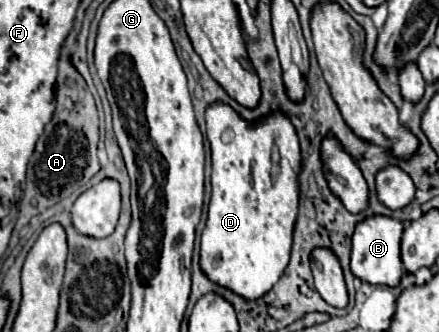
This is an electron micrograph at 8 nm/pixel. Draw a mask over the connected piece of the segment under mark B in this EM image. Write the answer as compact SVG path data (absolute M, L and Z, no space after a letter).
M375 215L365 219L357 225L353 235L353 251L351 251L351 273L367 283L373 285L387 285L397 287L403 275L403 263L399 257L399 245L401 245L401 233L403 223L395 221L391 217Z

